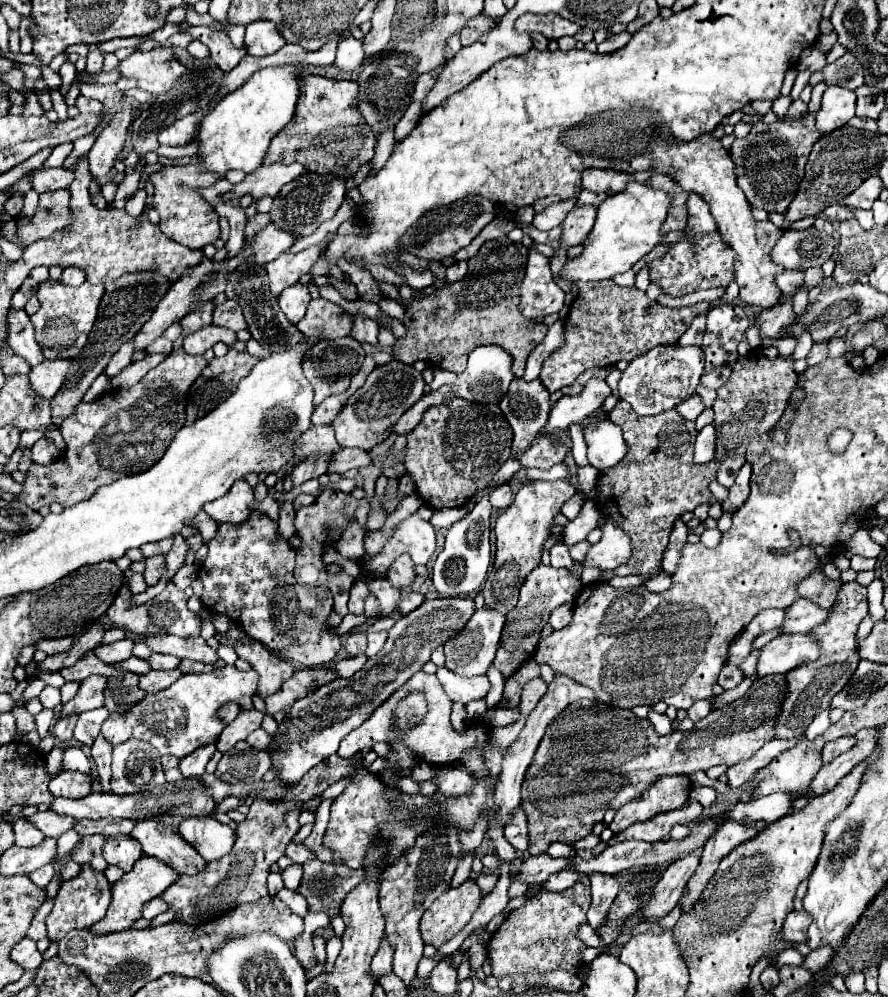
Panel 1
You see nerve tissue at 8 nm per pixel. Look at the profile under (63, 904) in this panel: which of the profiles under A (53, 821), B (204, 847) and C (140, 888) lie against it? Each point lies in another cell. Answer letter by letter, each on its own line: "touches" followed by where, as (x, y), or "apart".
A: apart
B: apart
C: touches (107, 908)

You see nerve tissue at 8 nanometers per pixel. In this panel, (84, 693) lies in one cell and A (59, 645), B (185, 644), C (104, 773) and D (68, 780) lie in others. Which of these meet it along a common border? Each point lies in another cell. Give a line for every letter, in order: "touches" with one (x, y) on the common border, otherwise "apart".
A: apart
B: apart
C: apart
D: apart

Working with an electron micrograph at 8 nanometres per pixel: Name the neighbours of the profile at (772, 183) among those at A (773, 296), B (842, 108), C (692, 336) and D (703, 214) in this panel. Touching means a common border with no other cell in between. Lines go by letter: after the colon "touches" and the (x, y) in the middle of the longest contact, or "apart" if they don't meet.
A: touches (736, 180)
B: touches (815, 125)
C: apart
D: apart

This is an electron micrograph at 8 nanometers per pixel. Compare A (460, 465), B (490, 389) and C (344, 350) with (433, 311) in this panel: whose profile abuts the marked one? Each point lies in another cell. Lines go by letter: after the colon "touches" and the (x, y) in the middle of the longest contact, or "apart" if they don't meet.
A: apart
B: touches (496, 346)
C: apart

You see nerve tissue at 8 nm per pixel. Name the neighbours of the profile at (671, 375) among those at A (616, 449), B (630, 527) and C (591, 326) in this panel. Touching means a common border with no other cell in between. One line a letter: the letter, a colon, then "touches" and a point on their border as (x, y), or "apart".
A: apart
B: touches (641, 414)
C: touches (652, 348)

